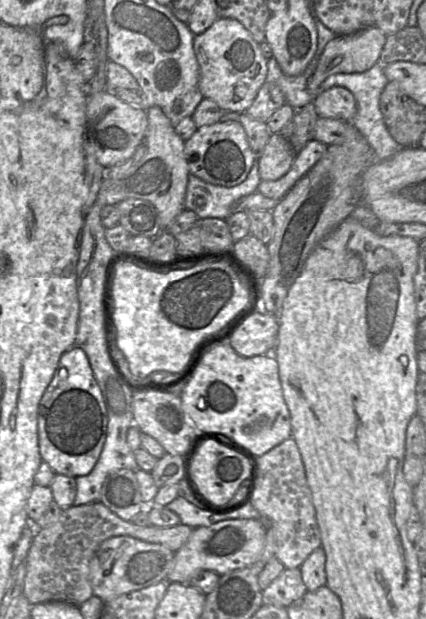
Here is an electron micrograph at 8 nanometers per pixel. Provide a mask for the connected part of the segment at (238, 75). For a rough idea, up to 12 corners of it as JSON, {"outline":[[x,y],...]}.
{"outline":[[219,17],[194,37],[198,88],[245,112],[268,72],[249,31]]}

